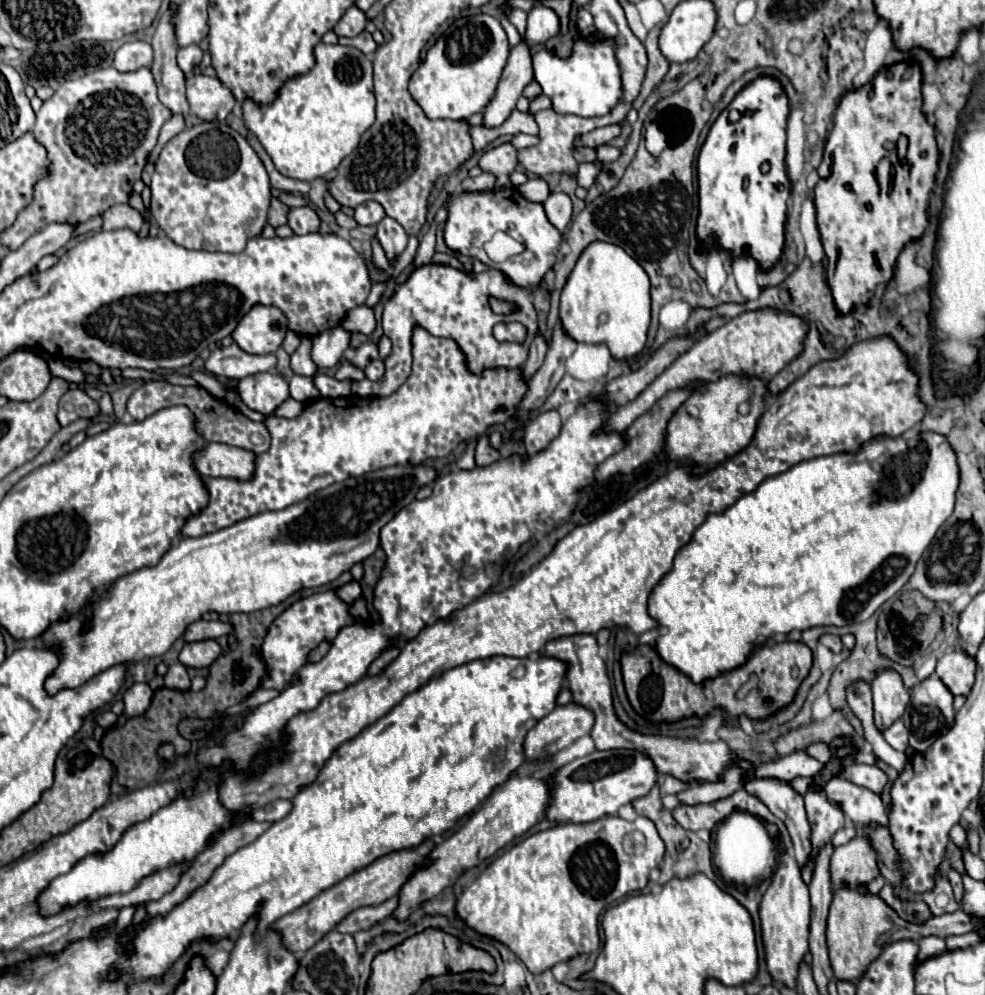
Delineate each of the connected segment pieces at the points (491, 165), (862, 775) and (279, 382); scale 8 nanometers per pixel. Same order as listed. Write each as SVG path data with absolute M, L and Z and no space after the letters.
M502 144L496 148L490 148L482 154L478 166L484 172L490 172L496 176L494 188L512 188L510 174L516 170L518 160L516 160L516 148L512 144Z
M852 764L852 766L846 766L846 772L842 772L842 778L848 780L848 782L854 782L858 786L870 788L872 792L878 792L878 794L888 784L886 774L878 766L868 766L868 764Z
M276 372L254 374L238 382L238 392L242 402L254 410L264 414L266 418L276 412L276 408L290 398L288 382Z

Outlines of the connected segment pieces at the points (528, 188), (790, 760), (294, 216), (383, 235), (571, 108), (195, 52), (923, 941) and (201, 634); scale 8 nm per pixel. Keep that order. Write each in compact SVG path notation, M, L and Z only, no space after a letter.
M530 178L526 184L518 186L518 192L522 192L522 196L526 196L526 200L538 202L538 204L542 204L550 196L548 184L542 178Z
M794 752L774 764L758 766L754 772L758 772L758 776L778 776L780 780L792 780L796 776L814 776L818 768L822 768L822 762L810 758L806 752Z
M310 206L290 208L288 226L294 230L294 234L304 236L304 234L320 230L320 218L318 218L318 214Z
M388 216L378 224L376 238L378 238L380 246L384 248L386 258L390 262L396 262L400 258L400 254L406 250L406 244L408 244L408 234L404 232L404 228Z
M602 36L578 38L576 52L570 58L558 58L546 48L532 56L534 80L542 86L542 92L552 100L554 110L560 114L576 114L584 118L608 114L622 96L620 68L608 40Z
M198 44L180 48L178 50L178 66L184 70L184 74L190 74L202 62L202 56L204 56L204 50Z
M926 936L918 940L918 962L934 956L934 954L942 954L946 952L946 944L942 938L938 936Z
M196 620L192 622L186 632L184 632L184 642L198 642L198 640L208 640L208 638L218 638L222 634L228 634L232 628L226 622L206 622L206 620Z

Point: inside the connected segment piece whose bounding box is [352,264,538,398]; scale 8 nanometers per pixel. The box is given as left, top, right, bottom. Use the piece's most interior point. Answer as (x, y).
(449, 303)

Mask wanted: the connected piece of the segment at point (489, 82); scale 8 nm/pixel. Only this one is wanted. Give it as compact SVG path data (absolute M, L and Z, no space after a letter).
M490 14L458 18L428 48L426 58L410 78L408 90L414 96L414 102L432 120L470 118L472 114L482 112L490 102L490 96L494 96L508 54L510 44L498 18Z

